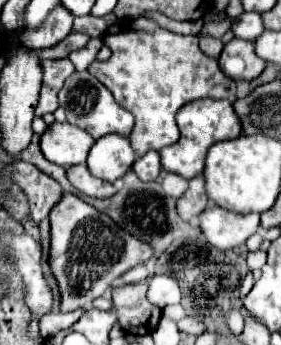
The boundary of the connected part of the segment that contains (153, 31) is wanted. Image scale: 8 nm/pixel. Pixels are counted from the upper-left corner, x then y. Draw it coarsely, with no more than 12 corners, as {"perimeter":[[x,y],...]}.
{"perimeter":[[118,20],[92,62],[134,114],[136,156],[178,142],[176,112],[236,98],[198,36]]}

